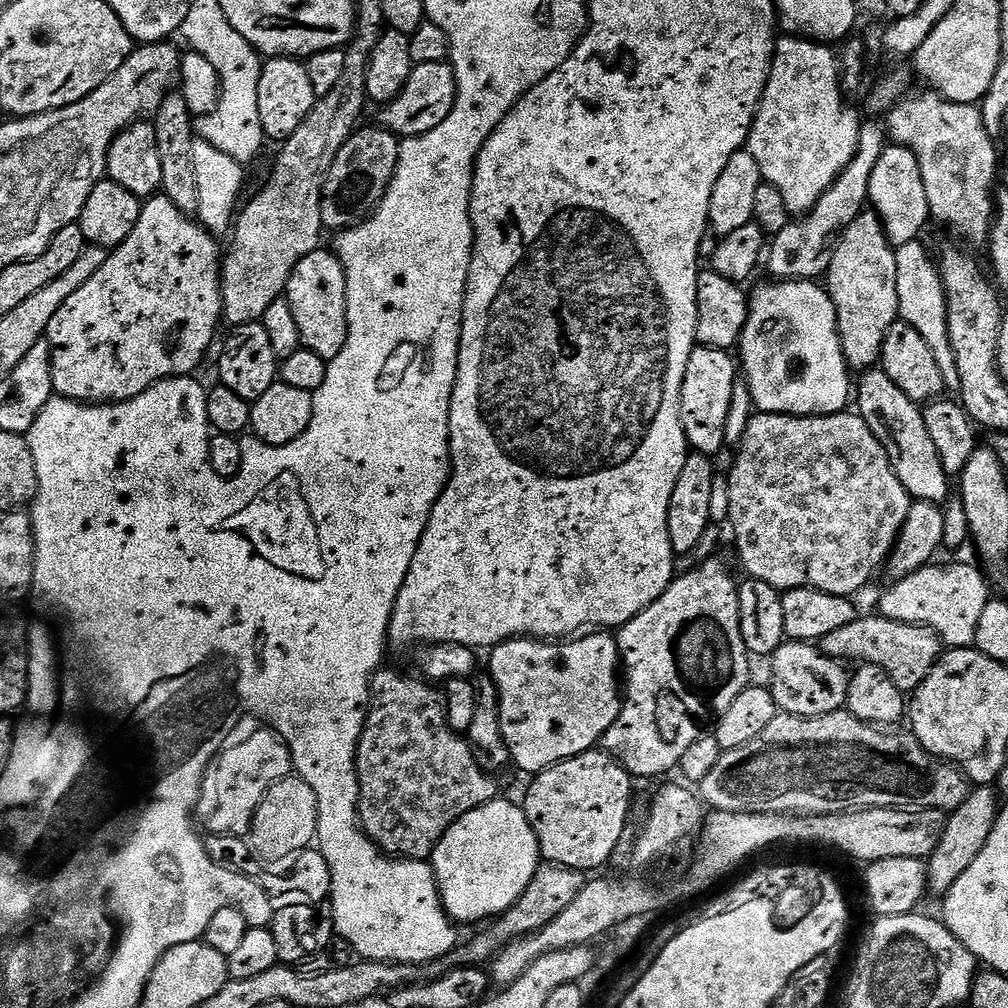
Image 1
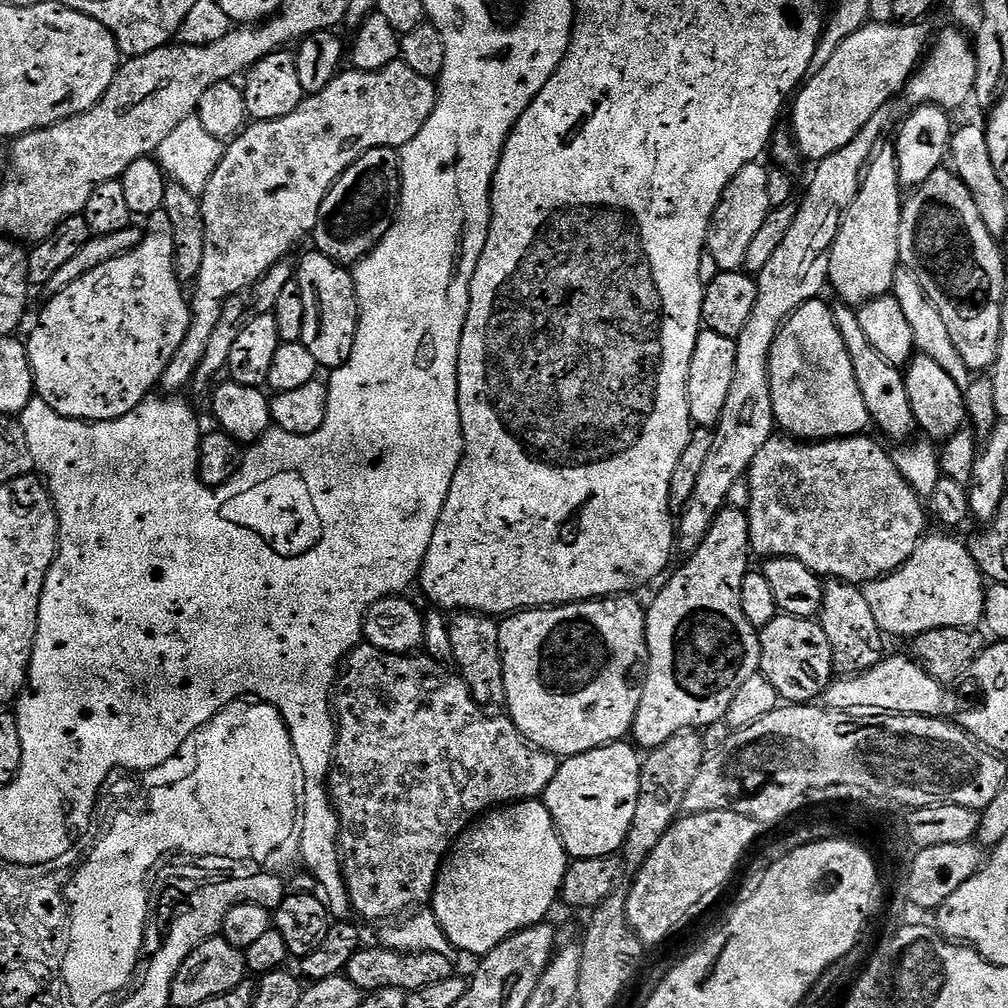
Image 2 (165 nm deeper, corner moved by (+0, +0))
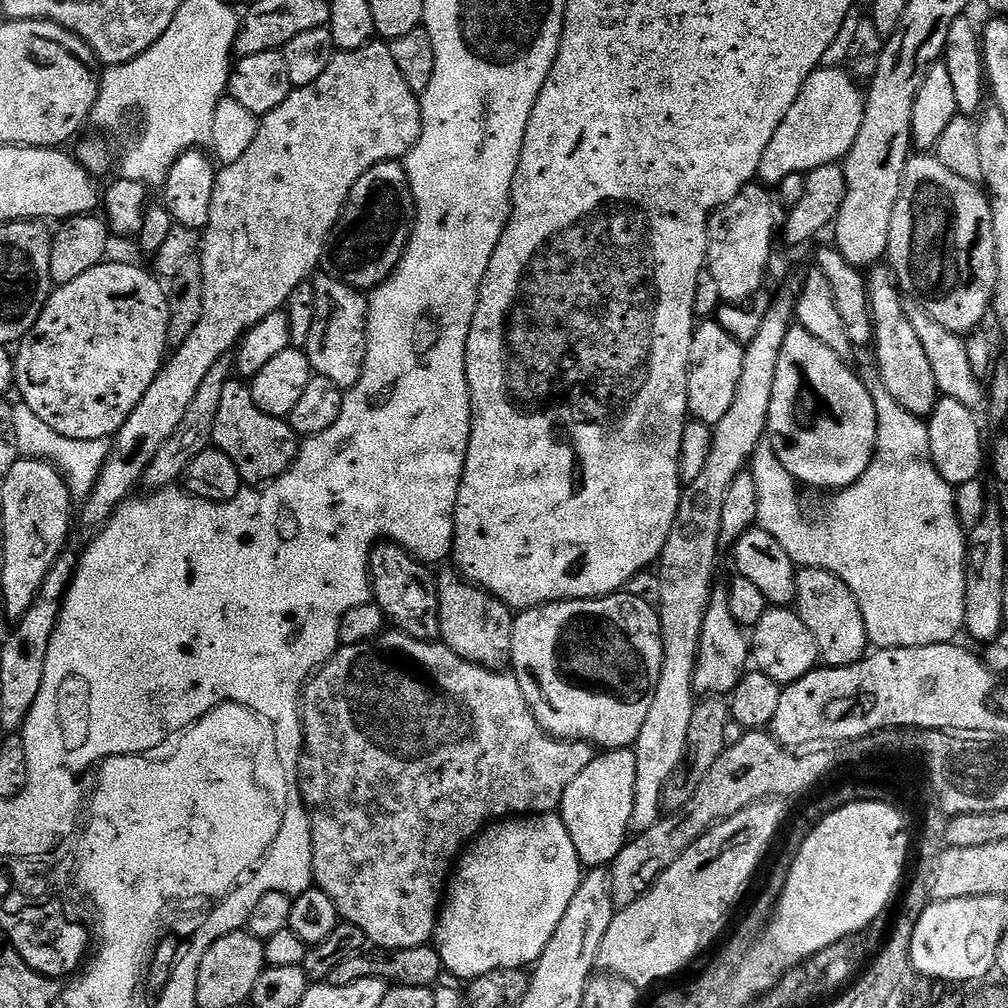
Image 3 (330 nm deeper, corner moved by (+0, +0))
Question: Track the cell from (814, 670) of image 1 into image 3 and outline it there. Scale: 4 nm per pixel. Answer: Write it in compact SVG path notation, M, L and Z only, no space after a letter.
M770 606L750 632L750 660L755 671L765 672L774 682L787 686L813 672L821 663L818 642L806 627L806 622L792 606Z

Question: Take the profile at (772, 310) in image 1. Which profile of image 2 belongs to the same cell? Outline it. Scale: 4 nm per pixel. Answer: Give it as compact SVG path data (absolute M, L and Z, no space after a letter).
M817 298L803 304L802 307L799 308L798 311L796 311L796 313L792 315L791 318L787 320L782 327L780 327L780 333L774 338L774 346L770 350L770 366L768 367L770 370L770 394L772 395L772 409L774 410L774 418L776 419L776 424L778 425L779 431L781 433L787 434L789 437L795 438L801 442L819 442L821 440L835 440L837 438L843 438L846 436L858 436L861 435L865 429L867 429L864 427L869 427L870 424L870 421L868 419L868 411L866 410L866 402L862 402L862 390L858 390L858 382L854 378L854 366L850 362L850 354L846 350L846 344L842 338L842 334L838 330L836 319L834 318L831 307L829 307L827 303L824 305L822 301L823 299Z

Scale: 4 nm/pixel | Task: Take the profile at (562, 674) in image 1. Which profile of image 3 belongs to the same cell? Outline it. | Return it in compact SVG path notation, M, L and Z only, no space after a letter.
M621 590L611 596L597 596L594 600L558 600L554 604L541 604L538 608L521 611L514 619L511 671L518 678L518 686L522 686L522 694L526 694L526 702L536 721L558 740L582 740L600 750L632 748L642 730L642 722L646 722L646 714L650 714L650 702L654 702L654 690L658 690L664 657L660 614L642 597L627 596L626 593L627 591Z

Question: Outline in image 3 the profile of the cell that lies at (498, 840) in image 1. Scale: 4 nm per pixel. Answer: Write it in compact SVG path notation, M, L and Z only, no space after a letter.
M529 814L523 818L505 818L499 822L493 822L475 837L463 849L458 863L450 876L450 883L446 888L446 899L442 904L442 911L436 925L434 947L440 954L440 960L444 963L444 972L453 972L460 980L471 982L482 974L490 974L490 970L499 968L523 968L535 965L536 959L546 950L546 942L554 938L554 930L558 930L558 922L562 922L562 914L566 914L566 906L570 906L570 898L578 890L582 879L582 865L578 854L574 850L574 842L570 842L570 834L566 834L566 826L556 814Z

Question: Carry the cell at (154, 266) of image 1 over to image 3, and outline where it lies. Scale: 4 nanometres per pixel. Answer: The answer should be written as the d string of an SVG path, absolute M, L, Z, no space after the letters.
M105 262L94 266L94 270L86 270L86 274L74 278L74 282L59 285L46 302L38 322L33 326L23 343L19 345L18 351L20 353L17 351L14 356L16 362L15 391L17 393L20 391L19 399L26 406L30 406L30 410L34 410L34 414L38 414L38 418L42 418L42 422L46 422L46 426L50 426L58 434L79 440L108 440L115 437L116 431L130 418L134 406L138 406L138 402L142 402L142 394L146 394L146 390L150 390L150 382L154 382L154 378L164 367L166 357L170 352L168 294L165 285L149 269L148 272L144 268L135 268L132 264Z

